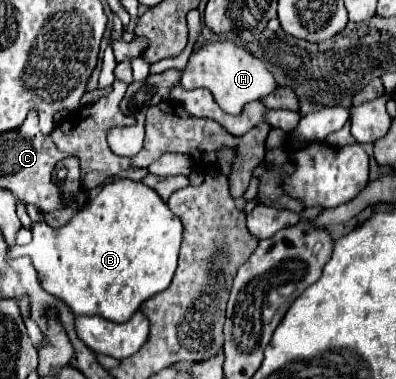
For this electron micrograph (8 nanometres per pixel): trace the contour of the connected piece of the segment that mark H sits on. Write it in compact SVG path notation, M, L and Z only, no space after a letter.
M208 41L196 49L188 59L180 83L184 89L208 89L214 101L230 115L238 115L246 103L258 101L260 97L272 93L272 89L278 85L258 57L248 53L244 47L234 45L232 41Z

